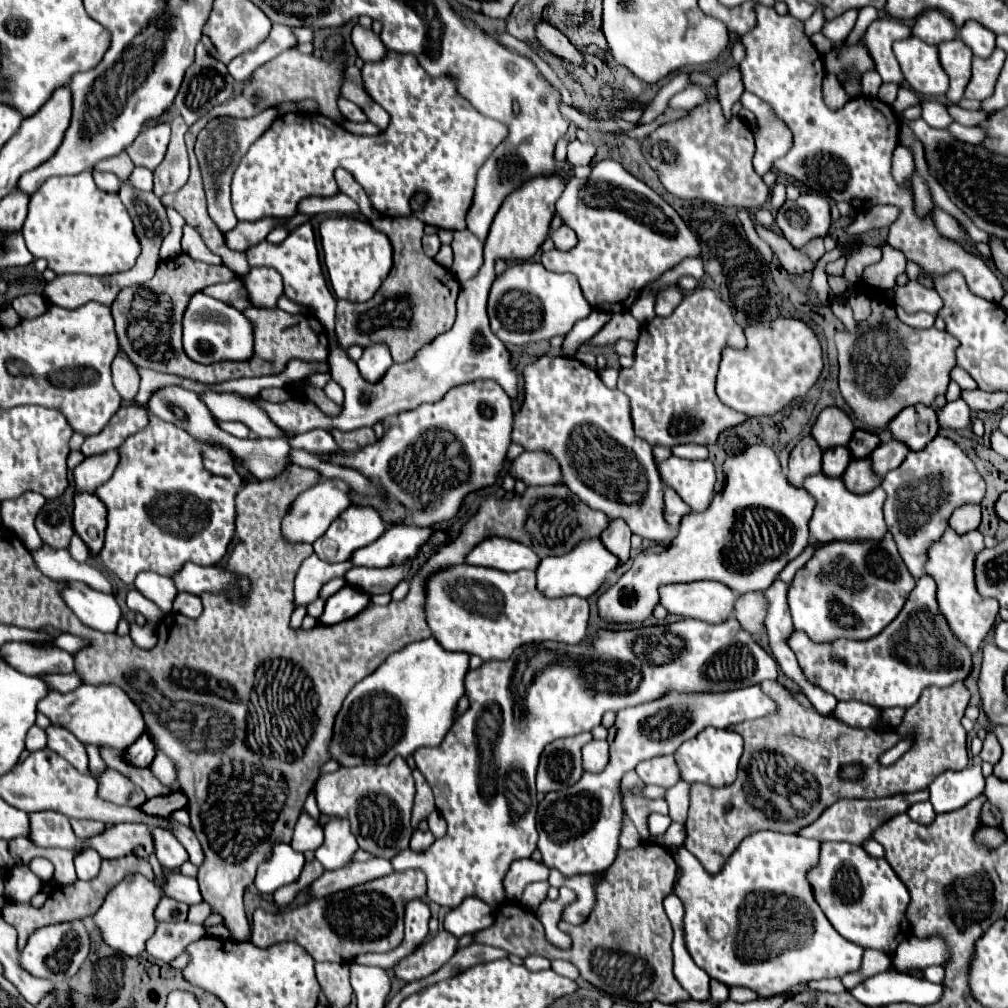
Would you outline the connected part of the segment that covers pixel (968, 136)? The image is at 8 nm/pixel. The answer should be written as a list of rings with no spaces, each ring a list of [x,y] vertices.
[[[951,122],[951,126],[947,128],[947,132],[951,134],[951,138],[973,145],[979,145],[985,139],[985,136],[987,136],[983,130],[979,130],[975,126],[961,126],[957,122]]]

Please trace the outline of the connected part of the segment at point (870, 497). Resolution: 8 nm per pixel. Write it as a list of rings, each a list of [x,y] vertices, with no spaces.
[[[815,474],[805,478],[803,488],[815,498],[815,512],[809,522],[809,532],[819,544],[835,542],[835,540],[883,540],[887,534],[887,526],[883,520],[883,502],[885,490],[875,488],[867,494],[853,494],[843,486],[841,478],[827,478],[823,474]]]

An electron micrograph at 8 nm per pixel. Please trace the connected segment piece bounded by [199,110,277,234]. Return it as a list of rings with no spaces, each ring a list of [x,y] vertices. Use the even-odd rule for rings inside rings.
[[[265,110],[253,118],[217,118],[211,120],[201,132],[201,176],[203,186],[205,186],[205,196],[207,196],[207,210],[211,220],[221,228],[221,232],[229,232],[237,226],[237,218],[231,204],[231,176],[239,164],[239,160],[245,156],[249,146],[269,128],[269,124],[277,118],[277,112]]]

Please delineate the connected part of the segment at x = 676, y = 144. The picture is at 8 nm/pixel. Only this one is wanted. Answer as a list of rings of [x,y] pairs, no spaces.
[[[707,100],[687,110],[687,116],[659,126],[641,142],[641,150],[663,186],[677,198],[699,198],[737,210],[757,210],[769,198],[767,184],[751,164],[755,144],[749,124],[735,116],[725,118],[719,100]]]

